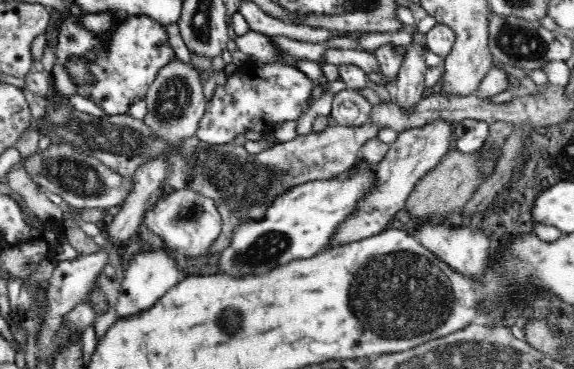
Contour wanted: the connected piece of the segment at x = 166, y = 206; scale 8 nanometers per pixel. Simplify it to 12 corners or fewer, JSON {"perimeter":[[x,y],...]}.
{"perimeter":[[171,190],[142,222],[171,252],[209,253],[222,231],[214,201]]}

